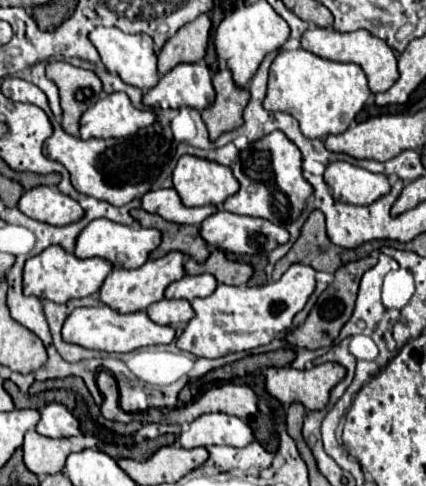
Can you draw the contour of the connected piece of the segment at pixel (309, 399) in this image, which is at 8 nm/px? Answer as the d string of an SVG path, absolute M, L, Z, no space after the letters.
M321 363L309 371L291 367L267 371L267 391L283 405L301 403L309 411L325 409L329 393L345 377L345 367L339 363Z

